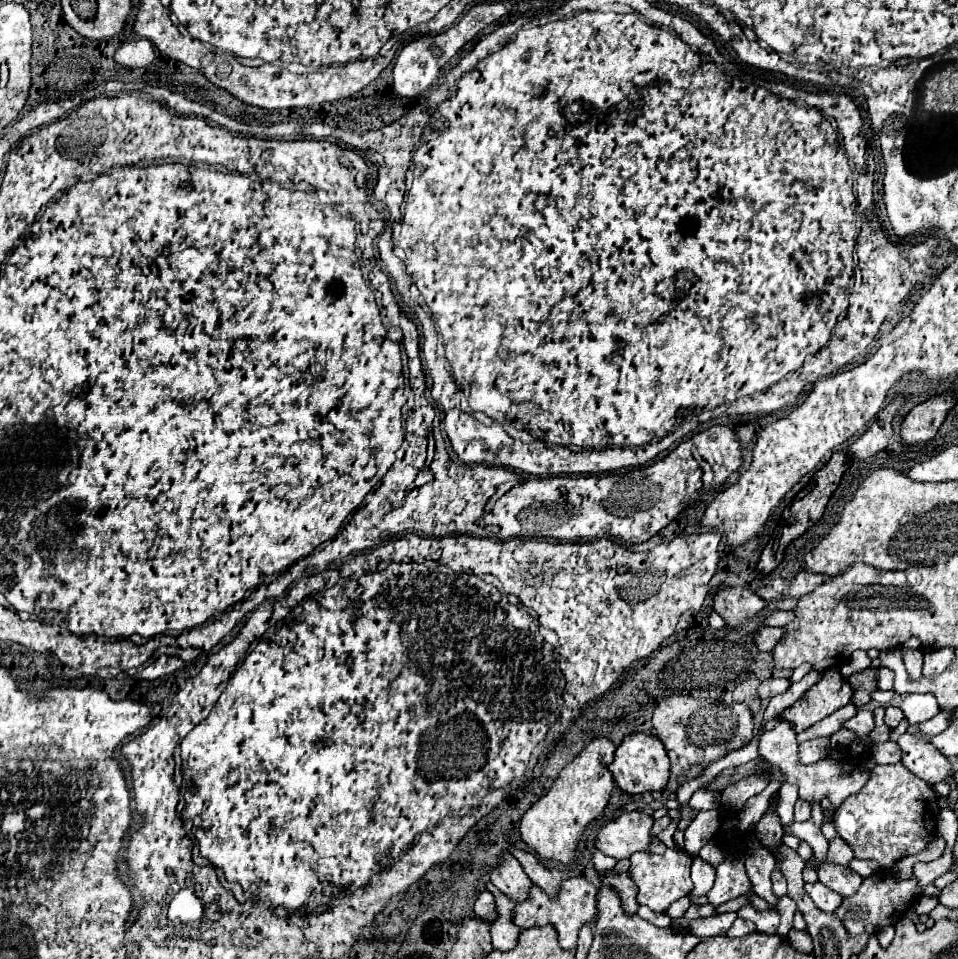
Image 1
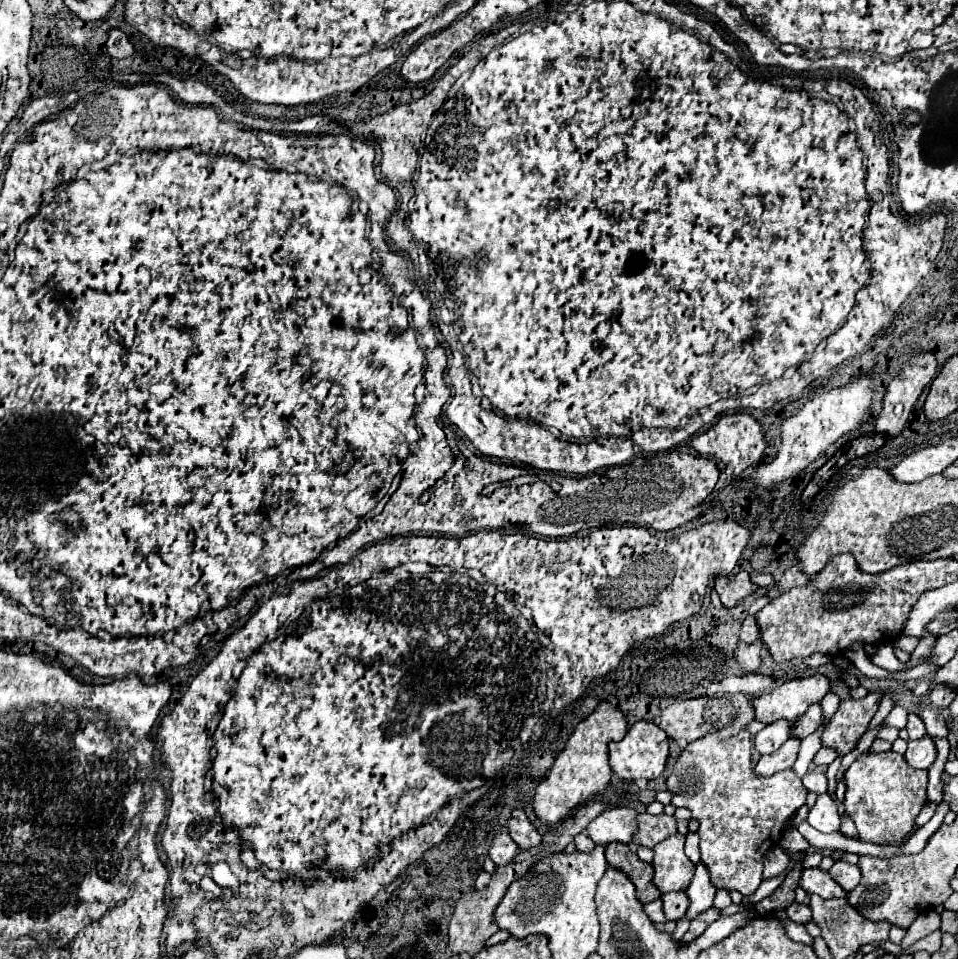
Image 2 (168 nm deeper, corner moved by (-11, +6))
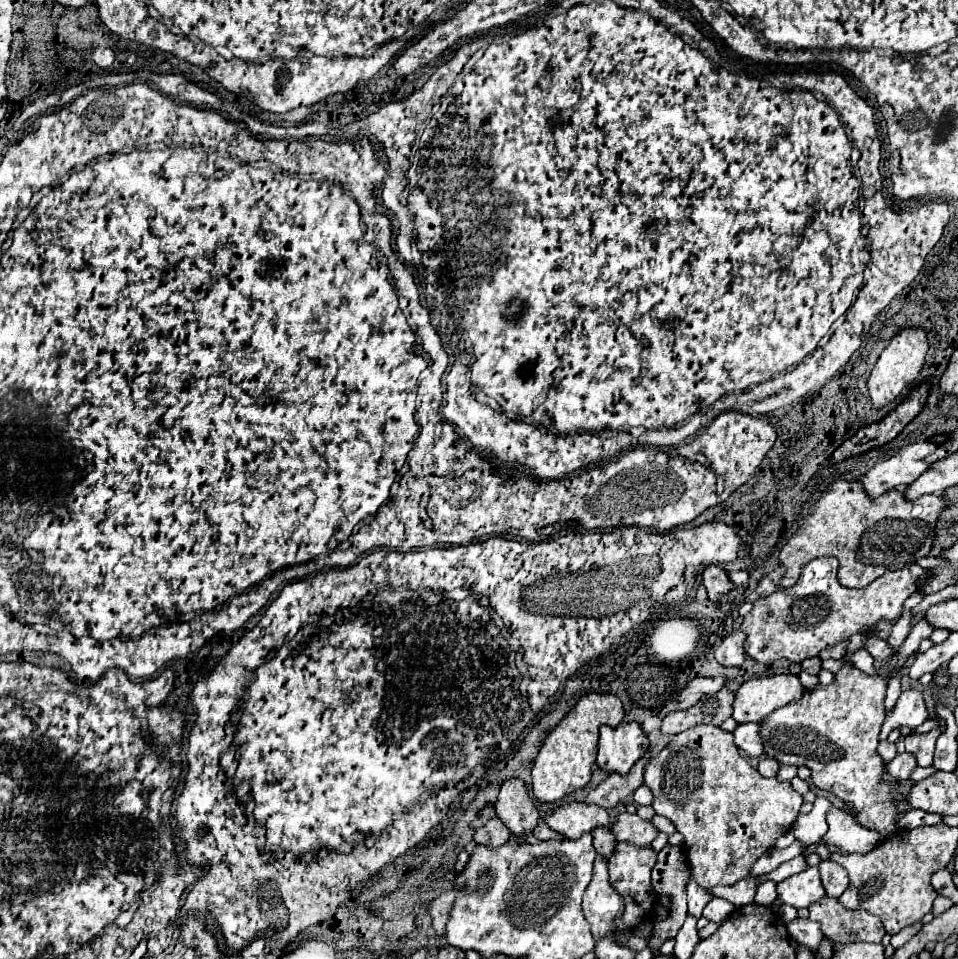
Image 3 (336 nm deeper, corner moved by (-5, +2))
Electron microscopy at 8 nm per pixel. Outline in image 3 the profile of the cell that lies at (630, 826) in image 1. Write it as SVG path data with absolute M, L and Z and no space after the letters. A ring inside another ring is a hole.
M569 802L557 808L549 818L547 818L549 828L561 832L567 838L581 838L583 834L603 826L611 828L611 820L607 810L601 806L583 806L583 802Z

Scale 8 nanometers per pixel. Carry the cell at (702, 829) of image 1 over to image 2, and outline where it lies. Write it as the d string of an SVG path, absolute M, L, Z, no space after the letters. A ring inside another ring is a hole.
M703 862L697 864L693 882L689 884L689 888L685 892L687 892L687 898L689 898L689 910L685 912L687 920L693 920L697 914L701 914L701 912L705 912L713 906L713 898L715 898L717 888L711 884L709 872L703 866Z

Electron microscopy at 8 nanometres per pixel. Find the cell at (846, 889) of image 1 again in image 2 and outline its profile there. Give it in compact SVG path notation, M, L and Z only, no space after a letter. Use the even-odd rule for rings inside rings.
M837 860L837 862L831 866L829 874L831 874L831 878L833 878L845 892L851 892L851 890L859 884L859 880L861 880L861 870L859 870L859 866L853 866L853 864L847 864L847 862L841 862L841 860Z

